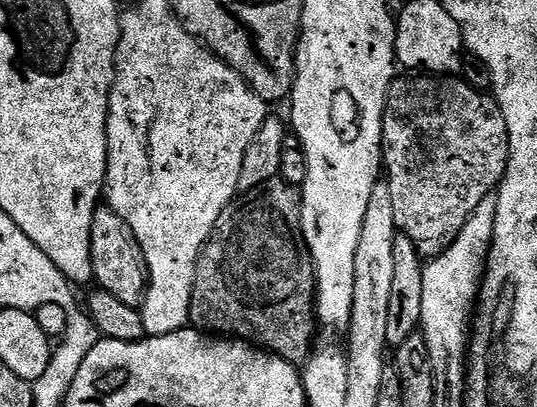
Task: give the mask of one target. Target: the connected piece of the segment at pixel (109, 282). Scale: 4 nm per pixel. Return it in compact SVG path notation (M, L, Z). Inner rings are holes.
M100 207L93 215L91 259L94 284L100 290L113 295L121 303L142 306L147 292L147 262L143 260L143 251L139 248L129 223L125 223L125 219L121 219L121 215L117 215L109 207Z

